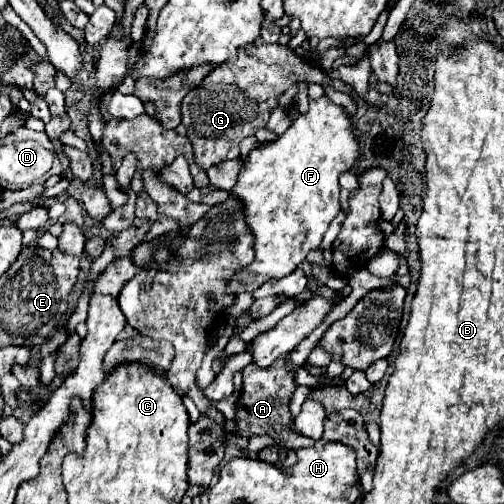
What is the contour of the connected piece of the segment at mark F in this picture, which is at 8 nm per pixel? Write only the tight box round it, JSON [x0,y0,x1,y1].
[229,94,359,292]

